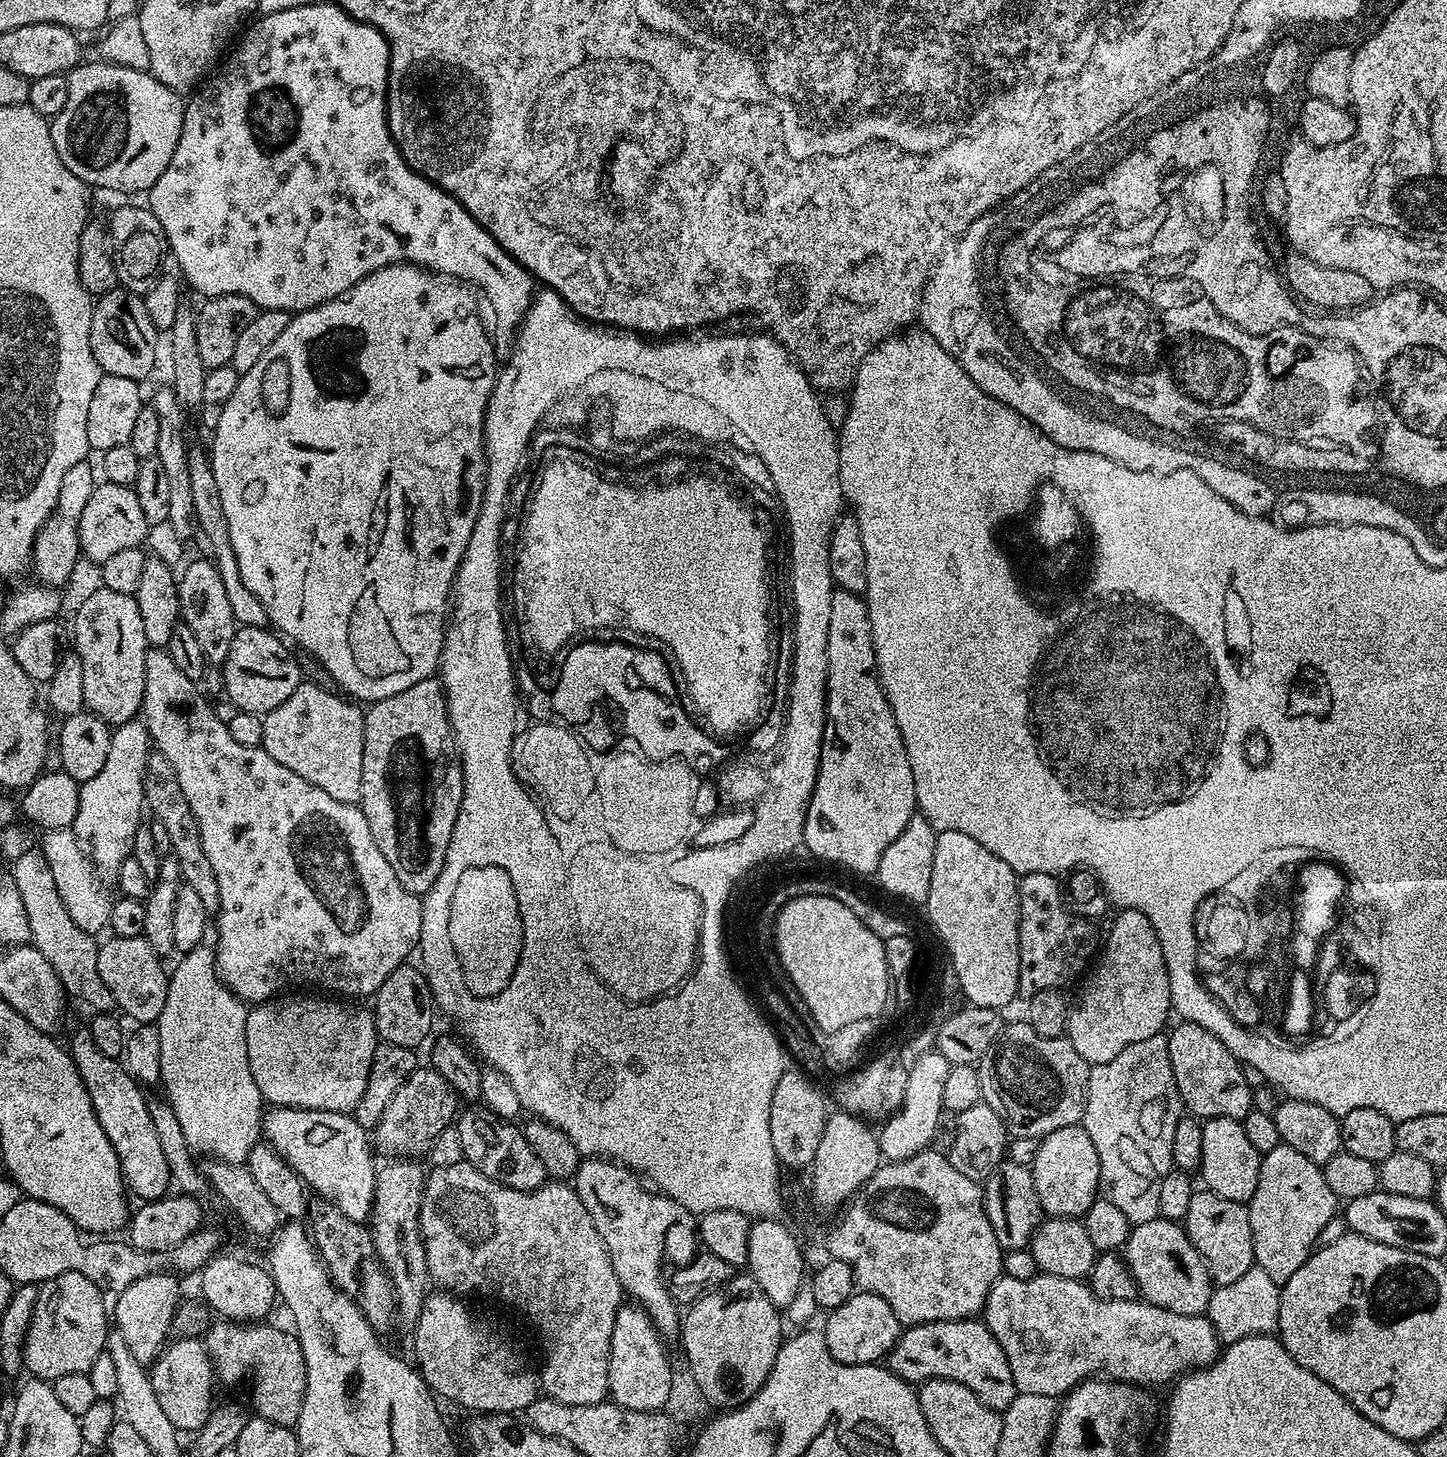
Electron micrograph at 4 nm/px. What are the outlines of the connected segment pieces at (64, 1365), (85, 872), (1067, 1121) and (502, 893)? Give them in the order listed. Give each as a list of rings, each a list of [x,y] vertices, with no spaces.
[[[66,1272],[39,1285],[37,1305],[34,1306],[29,1332],[25,1336],[23,1367],[37,1380],[49,1382],[62,1378],[62,1374],[88,1372],[94,1358],[105,1351],[110,1333],[110,1308],[104,1305],[105,1293],[80,1273]]]
[[[71,829],[45,831],[41,836],[40,845],[53,873],[61,903],[76,926],[90,935],[98,934],[98,931],[104,930],[108,925],[112,898],[104,890],[105,885],[97,875],[85,847]]]
[[[1027,1022],[1005,1023],[978,1067],[982,1082],[980,1099],[1004,1119],[1013,1137],[1043,1138],[1054,1130],[1083,1121],[1090,1065],[1064,1036],[1039,1037]]]
[[[470,867],[459,873],[458,880],[451,898],[450,942],[468,992],[478,998],[494,997],[509,984],[520,961],[524,935],[517,895],[500,867]]]

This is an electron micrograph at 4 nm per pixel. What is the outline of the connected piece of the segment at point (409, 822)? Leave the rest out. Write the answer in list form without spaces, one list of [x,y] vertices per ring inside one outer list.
[[[436,678],[414,682],[414,686],[390,698],[377,700],[369,708],[372,709],[364,712],[359,807],[364,809],[370,834],[374,834],[378,850],[382,850],[382,858],[390,862],[394,878],[398,878],[408,892],[423,897],[430,886],[434,886],[438,874],[442,874],[446,850],[450,846],[450,834],[454,834],[454,822],[464,797],[464,776],[460,773],[460,761],[454,751],[454,733],[448,723],[444,685]]]

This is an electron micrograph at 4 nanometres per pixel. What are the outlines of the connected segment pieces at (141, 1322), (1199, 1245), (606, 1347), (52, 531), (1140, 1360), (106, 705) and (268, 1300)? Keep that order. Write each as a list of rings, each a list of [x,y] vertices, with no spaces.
[[[166,1272],[150,1274],[127,1286],[115,1297],[115,1331],[120,1333],[127,1349],[142,1365],[151,1365],[169,1339],[170,1322],[174,1318],[177,1304],[182,1300],[179,1282],[175,1275]]]
[[[1193,1191],[1190,1206],[1182,1219],[1190,1242],[1206,1262],[1213,1285],[1236,1282],[1254,1265],[1254,1242],[1250,1234],[1250,1214],[1247,1204],[1222,1198],[1217,1192]]]
[[[466,1162],[432,1168],[420,1203],[420,1238],[422,1260],[430,1280],[440,1287],[437,1289],[457,1298],[485,1296],[528,1319],[544,1355],[538,1384],[547,1399],[570,1406],[605,1403],[609,1395],[610,1338],[614,1334],[614,1318],[622,1306],[622,1289],[614,1266],[610,1266],[606,1246],[598,1238],[598,1230],[594,1230],[594,1222],[590,1222],[590,1214],[586,1214],[575,1187],[546,1182],[533,1192],[519,1192],[486,1178]]]
[[[87,459],[70,466],[62,478],[60,487],[60,500],[56,504],[56,510],[49,516],[48,521],[36,535],[36,546],[33,549],[31,563],[36,564],[36,572],[39,583],[44,586],[61,586],[72,576],[72,571],[76,568],[76,559],[81,559],[80,535],[78,526],[82,518],[82,510],[86,502],[90,502],[92,489],[96,487],[97,477],[92,477],[91,463]]]
[[[1037,1274],[1034,1278],[1010,1278],[1001,1275],[990,1290],[984,1304],[982,1319],[998,1338],[998,1346],[1010,1362],[1017,1393],[1063,1397],[1085,1380],[1103,1374],[1116,1382],[1149,1386],[1163,1380],[1173,1381],[1181,1374],[1213,1364],[1222,1351],[1222,1341],[1207,1315],[1187,1316],[1162,1310],[1160,1306],[1144,1303],[1137,1298],[1130,1302],[1103,1300],[1093,1294],[1084,1280]]]
[[[103,586],[97,587],[97,592],[92,592],[80,604],[80,609],[76,612],[76,625],[70,628],[70,632],[76,635],[76,644],[74,644],[74,651],[78,654],[78,658],[82,658],[82,679],[86,686],[86,698],[84,699],[84,707],[87,711],[92,712],[98,718],[105,720],[110,726],[117,724],[125,724],[131,720],[137,719],[141,715],[144,706],[144,687],[146,686],[146,654],[148,653],[149,644],[146,640],[146,633],[142,626],[142,617],[139,614],[138,602],[135,595],[128,595],[126,593],[115,593]]]
[[[217,1254],[212,1257],[204,1268],[199,1270],[198,1278],[200,1278],[200,1292],[205,1304],[207,1304],[217,1317],[233,1322],[260,1322],[265,1319],[264,1316],[272,1308],[272,1303],[277,1303],[278,1293],[276,1283],[272,1281],[271,1271],[267,1267],[259,1268],[256,1264],[251,1264],[248,1260],[239,1260],[236,1256],[223,1256]]]

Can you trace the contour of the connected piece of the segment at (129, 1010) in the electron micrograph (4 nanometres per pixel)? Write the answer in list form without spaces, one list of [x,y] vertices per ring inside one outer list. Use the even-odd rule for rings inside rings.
[[[112,936],[108,941],[101,943],[97,950],[97,970],[102,976],[107,989],[114,996],[114,1002],[117,1009],[125,1012],[130,1019],[137,1025],[153,1024],[155,1025],[162,1014],[162,1006],[166,1006],[166,994],[168,993],[169,969],[164,969],[165,961],[146,942],[143,936],[134,938],[122,938],[121,936]]]

